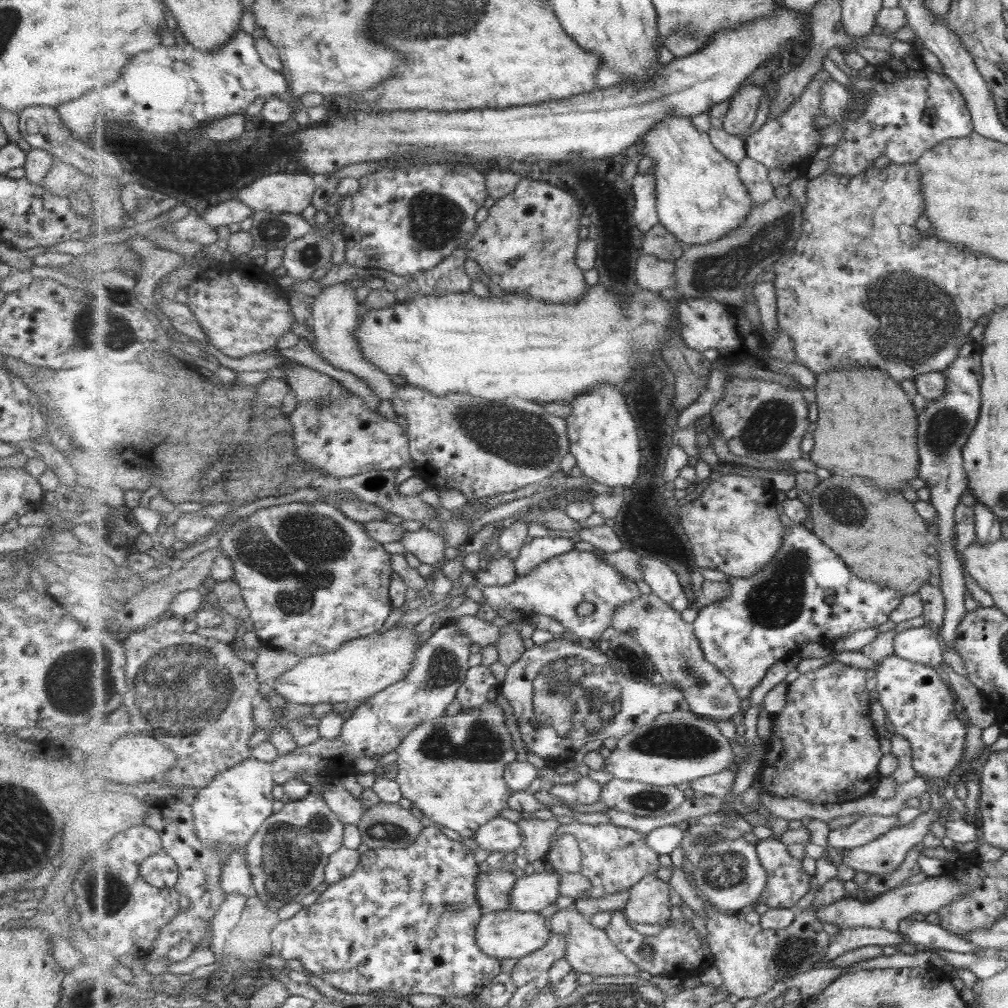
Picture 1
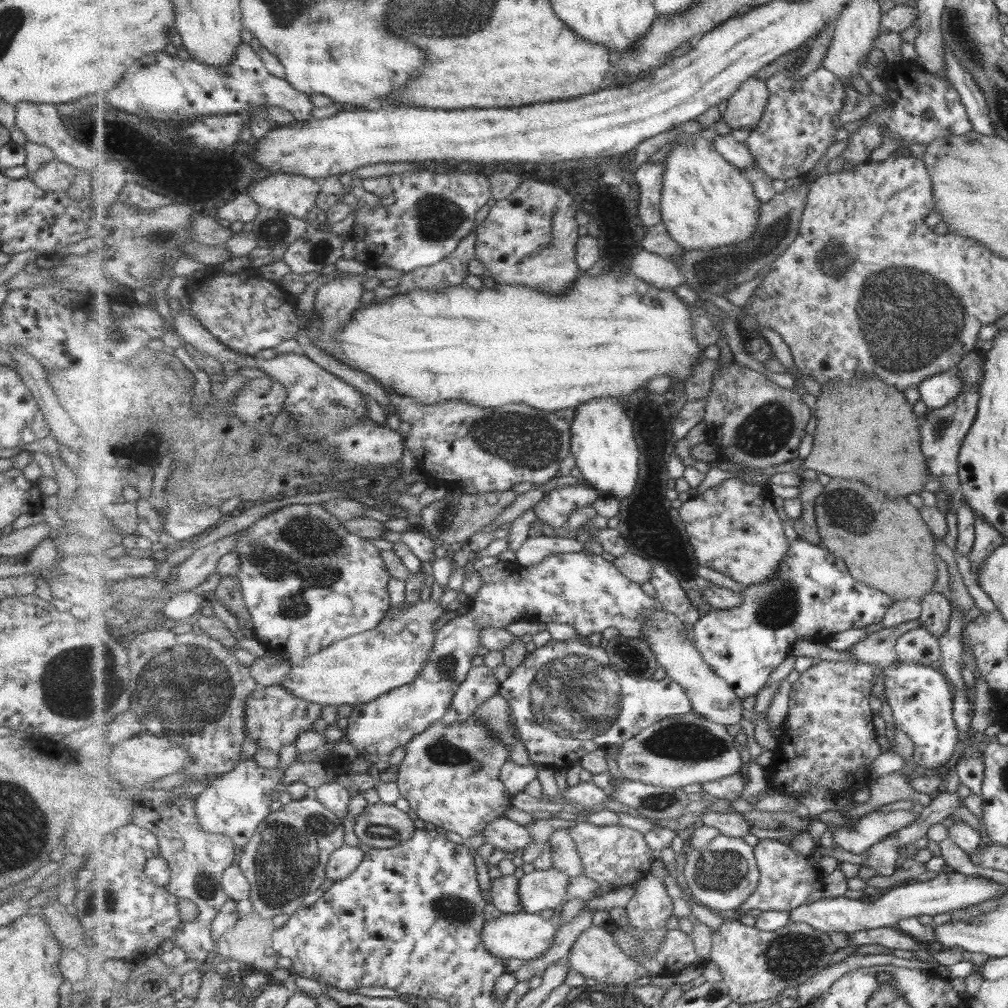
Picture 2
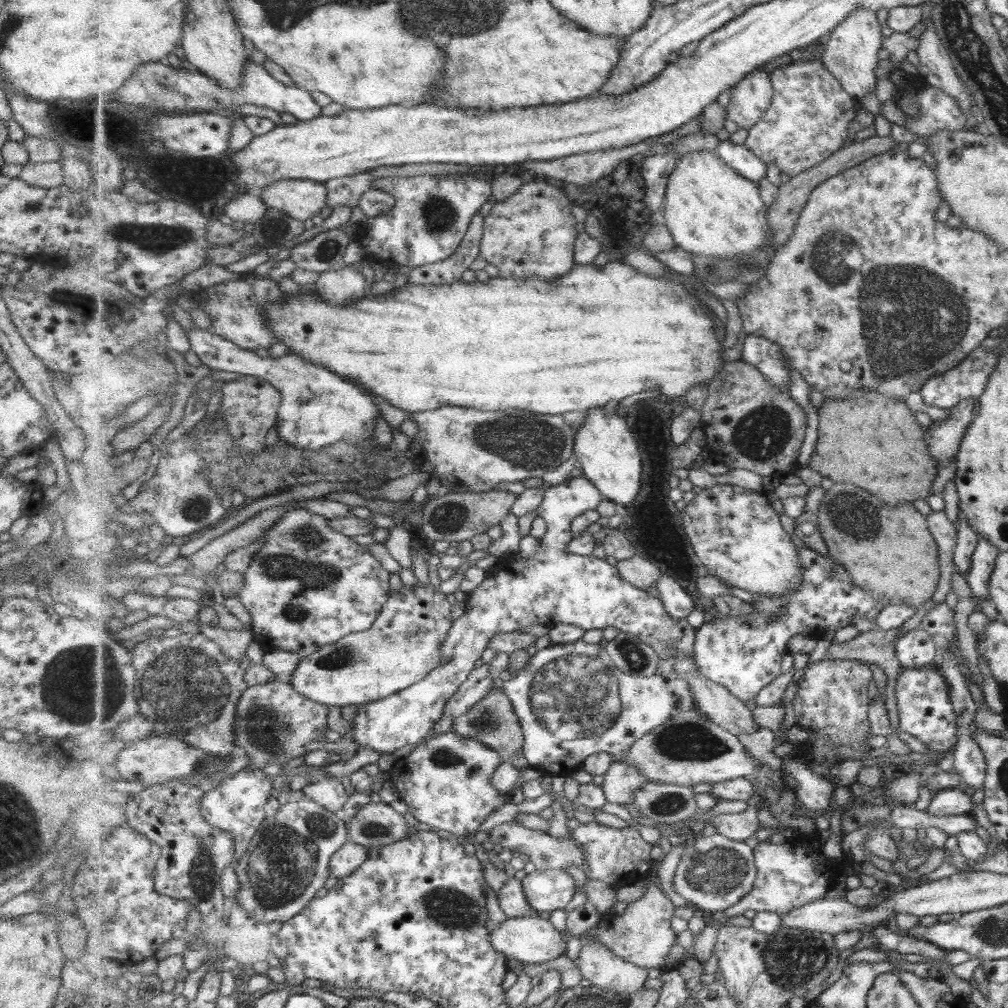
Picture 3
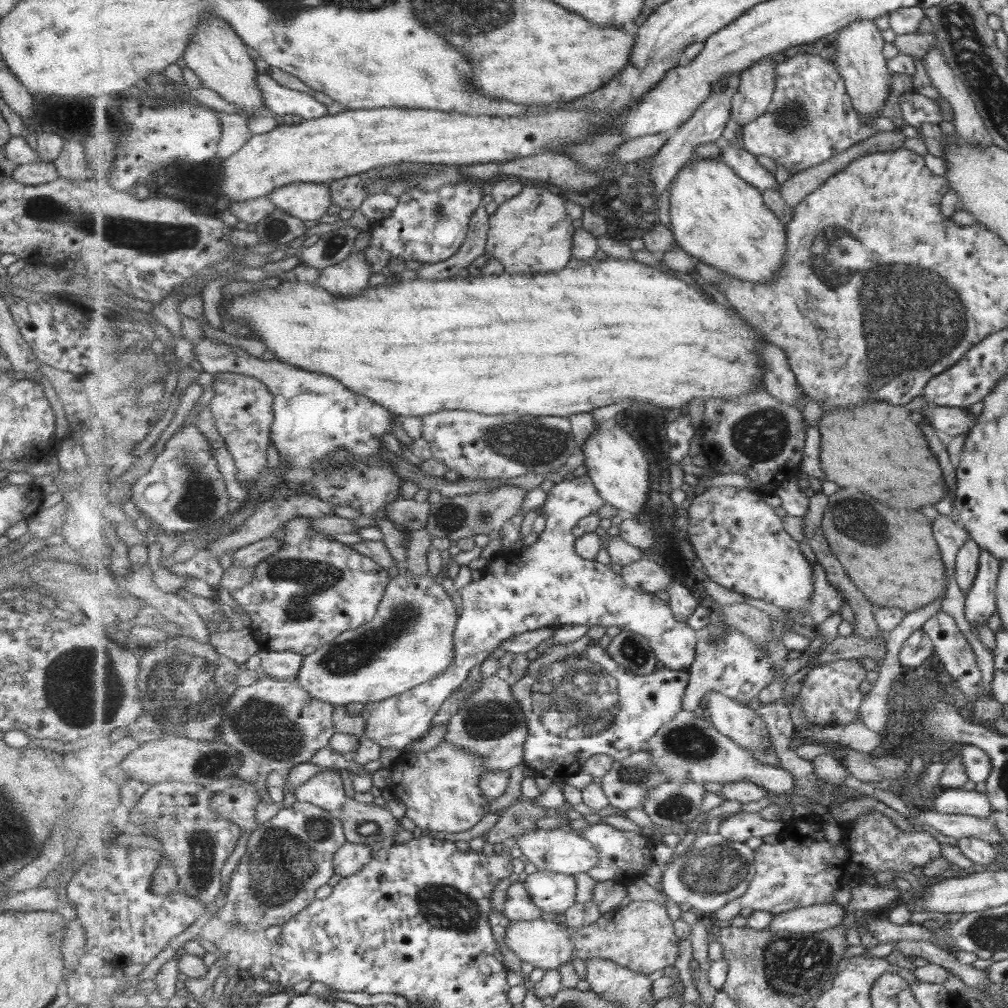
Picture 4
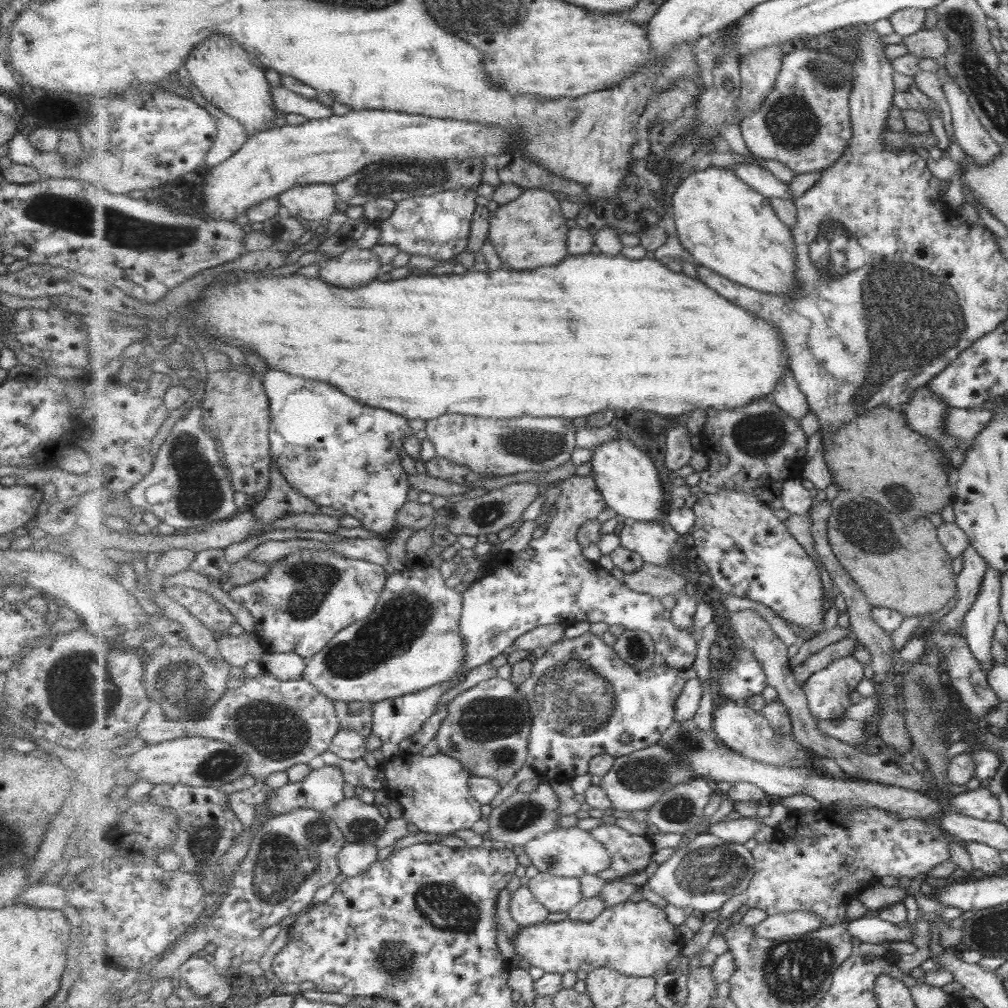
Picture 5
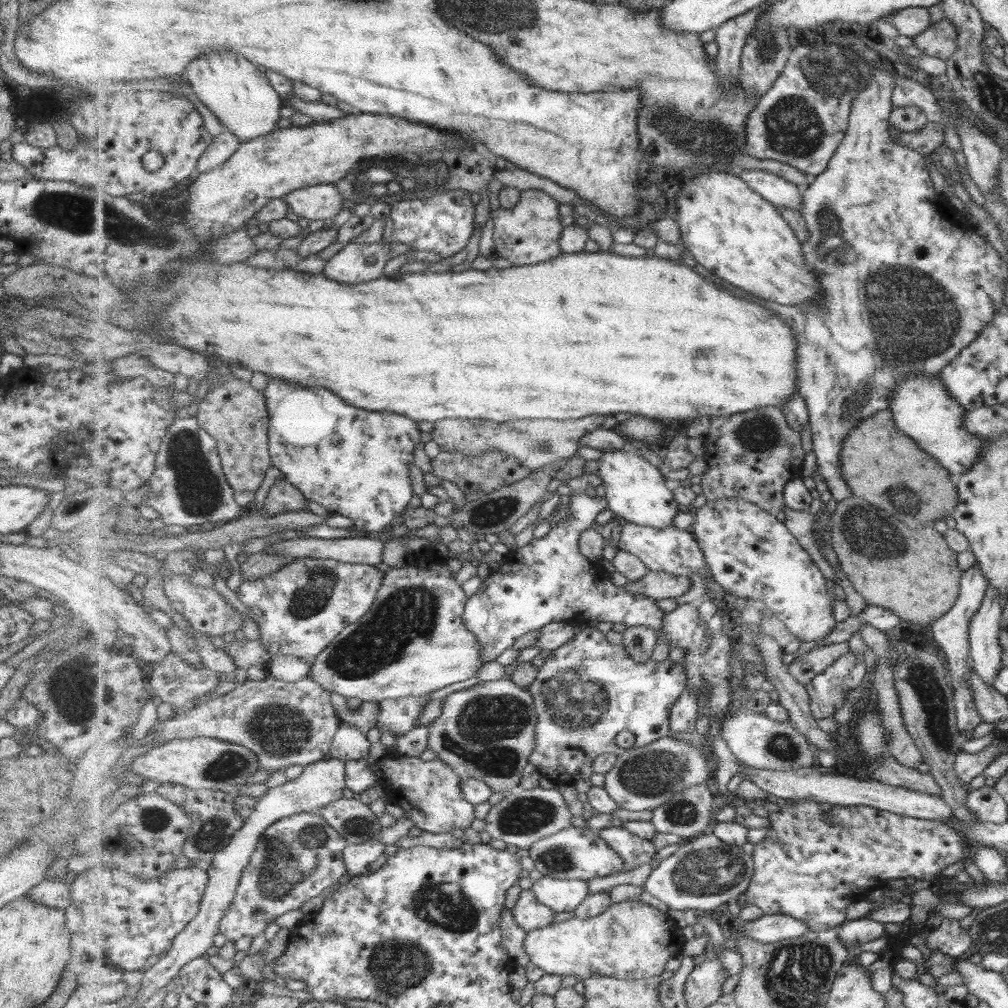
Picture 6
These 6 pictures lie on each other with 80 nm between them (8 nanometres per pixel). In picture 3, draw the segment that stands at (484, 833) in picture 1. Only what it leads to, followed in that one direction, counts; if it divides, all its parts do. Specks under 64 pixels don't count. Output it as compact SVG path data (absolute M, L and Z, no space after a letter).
M514 821L495 825L488 834L489 838L498 846L508 848L512 852L516 851L521 855L529 855L529 861L540 870L557 869L565 871L573 864L578 864L579 866L586 864L586 850L581 845L578 845L578 842L572 836L560 839L547 831L526 828Z

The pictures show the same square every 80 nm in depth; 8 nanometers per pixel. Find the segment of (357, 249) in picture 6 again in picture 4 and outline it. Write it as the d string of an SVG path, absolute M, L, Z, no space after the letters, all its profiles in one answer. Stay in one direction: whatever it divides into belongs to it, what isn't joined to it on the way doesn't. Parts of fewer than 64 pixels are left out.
M354 250L343 262L321 271L317 281L330 293L347 297L367 289L373 274L373 268L365 260L363 252Z

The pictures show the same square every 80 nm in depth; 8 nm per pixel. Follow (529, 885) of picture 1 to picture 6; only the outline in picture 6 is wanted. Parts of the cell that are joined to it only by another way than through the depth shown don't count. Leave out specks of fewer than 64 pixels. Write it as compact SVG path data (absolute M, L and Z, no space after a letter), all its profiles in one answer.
M543 875L532 884L532 891L555 912L574 912L590 895L584 880L565 880Z

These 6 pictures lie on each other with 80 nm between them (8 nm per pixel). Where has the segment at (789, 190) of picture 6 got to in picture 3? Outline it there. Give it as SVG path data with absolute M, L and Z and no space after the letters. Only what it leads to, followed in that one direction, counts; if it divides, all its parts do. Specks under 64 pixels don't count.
M721 141L715 151L729 166L739 171L745 178L753 182L761 182L767 176L767 165L744 143L733 144L730 141Z

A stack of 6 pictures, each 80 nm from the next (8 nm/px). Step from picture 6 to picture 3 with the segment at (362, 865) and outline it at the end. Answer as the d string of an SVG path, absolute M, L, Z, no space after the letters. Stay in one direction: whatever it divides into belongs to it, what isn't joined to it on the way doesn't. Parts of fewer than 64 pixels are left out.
M347 841L333 856L331 861L332 881L348 877L356 872L365 861L369 860L370 851L365 845Z

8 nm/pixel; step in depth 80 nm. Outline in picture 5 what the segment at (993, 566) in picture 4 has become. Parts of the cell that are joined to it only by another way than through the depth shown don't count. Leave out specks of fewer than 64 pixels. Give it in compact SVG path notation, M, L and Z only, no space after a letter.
M986 564L977 596L961 620L960 634L982 671L988 671L995 663L991 655L991 637L993 628L1000 621L1000 576Z

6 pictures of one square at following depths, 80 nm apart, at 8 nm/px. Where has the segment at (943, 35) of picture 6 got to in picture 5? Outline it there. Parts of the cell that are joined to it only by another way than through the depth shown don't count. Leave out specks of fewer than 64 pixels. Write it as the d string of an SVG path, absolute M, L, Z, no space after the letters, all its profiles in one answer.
M935 27L930 30L922 28L914 34L903 37L901 44L906 46L907 54L911 54L915 58L941 61L947 50L943 32Z

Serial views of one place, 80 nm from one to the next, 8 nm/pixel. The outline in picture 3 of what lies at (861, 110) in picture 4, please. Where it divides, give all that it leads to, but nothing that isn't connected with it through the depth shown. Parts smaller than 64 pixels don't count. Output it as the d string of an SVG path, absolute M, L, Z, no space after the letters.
M857 9L829 35L830 40L823 53L822 62L825 67L840 79L844 89L857 99L858 107L861 106L860 99L877 88L875 70L879 67L879 50L884 48L881 29L876 13L869 9Z

